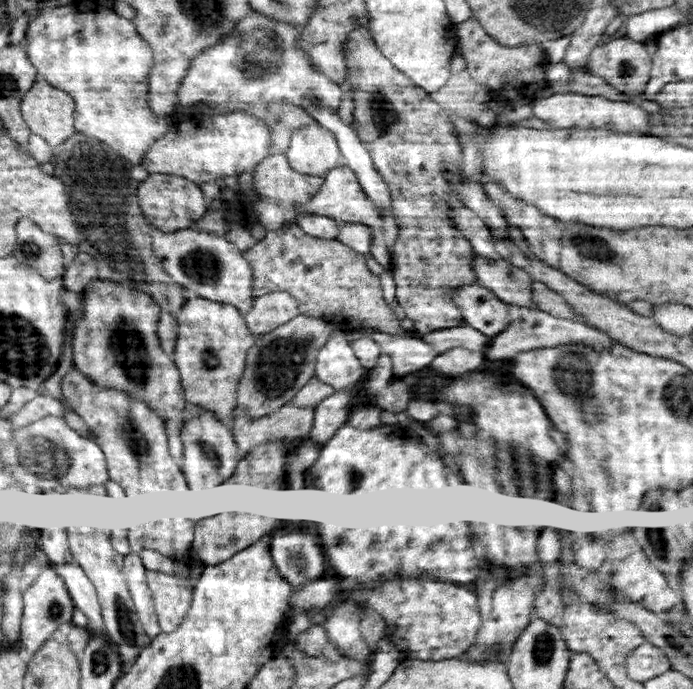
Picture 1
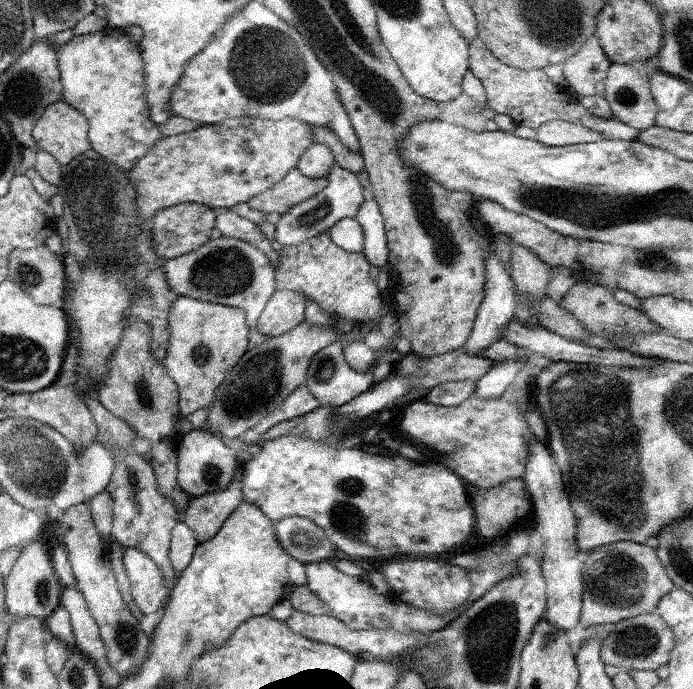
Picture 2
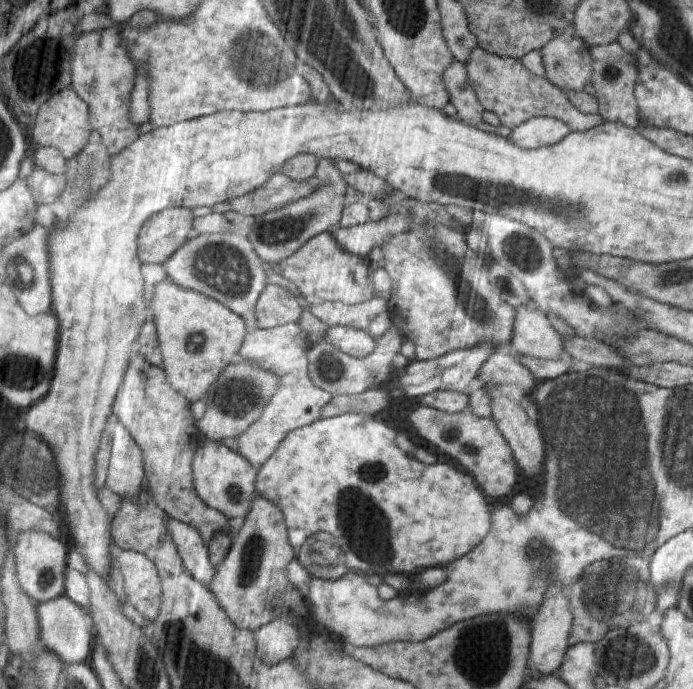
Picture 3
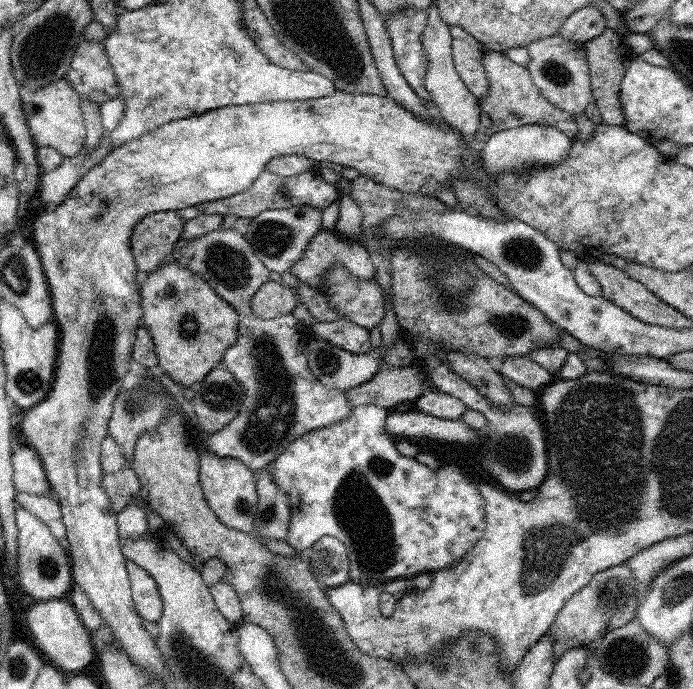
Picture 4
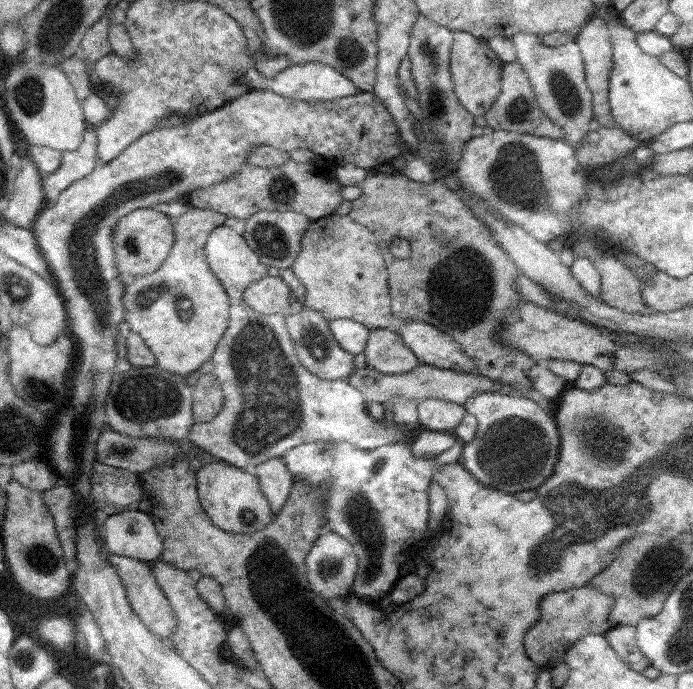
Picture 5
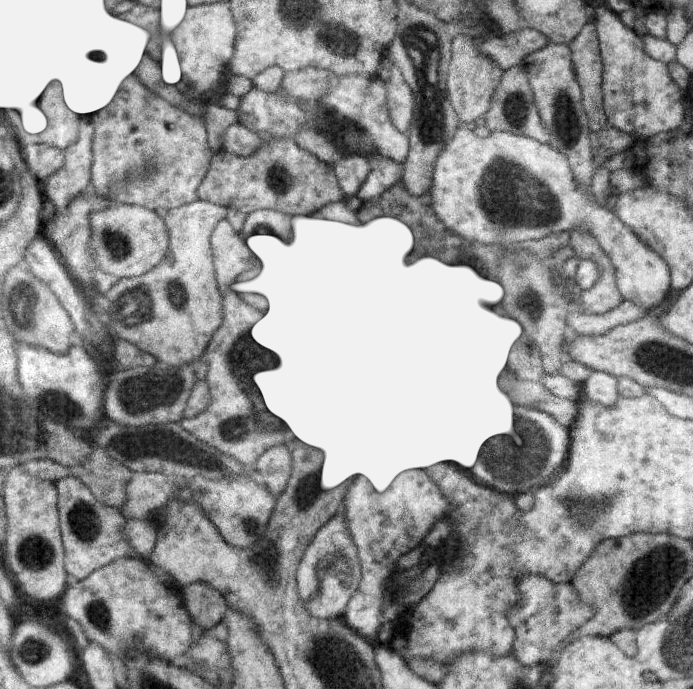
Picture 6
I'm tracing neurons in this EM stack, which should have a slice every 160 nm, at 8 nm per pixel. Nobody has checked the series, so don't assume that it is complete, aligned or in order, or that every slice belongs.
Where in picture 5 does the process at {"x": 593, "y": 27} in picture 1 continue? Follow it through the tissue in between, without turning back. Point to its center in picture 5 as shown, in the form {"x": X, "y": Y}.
{"x": 559, "y": 72}

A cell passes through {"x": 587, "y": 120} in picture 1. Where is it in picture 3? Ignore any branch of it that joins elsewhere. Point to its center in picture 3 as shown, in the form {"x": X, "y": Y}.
{"x": 544, "y": 131}

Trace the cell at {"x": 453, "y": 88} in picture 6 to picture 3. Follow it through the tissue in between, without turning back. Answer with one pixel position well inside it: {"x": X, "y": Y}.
{"x": 456, "y": 26}

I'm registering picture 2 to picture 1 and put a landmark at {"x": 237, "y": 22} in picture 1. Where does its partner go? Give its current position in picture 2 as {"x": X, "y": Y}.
{"x": 244, "y": 37}

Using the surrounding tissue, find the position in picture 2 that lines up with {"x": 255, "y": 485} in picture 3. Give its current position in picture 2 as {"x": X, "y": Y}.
{"x": 238, "y": 481}

